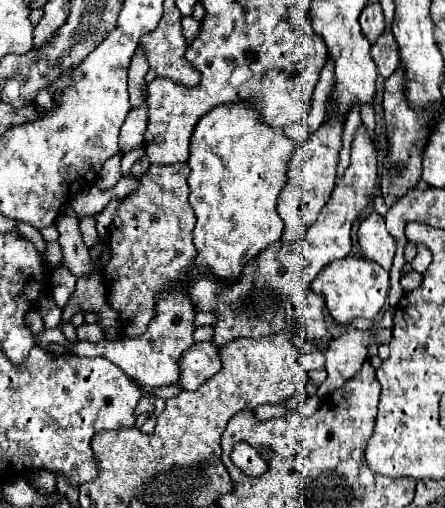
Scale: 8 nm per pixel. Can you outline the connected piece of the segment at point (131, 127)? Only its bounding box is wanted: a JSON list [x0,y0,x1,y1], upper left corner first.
[119,98,147,154]

